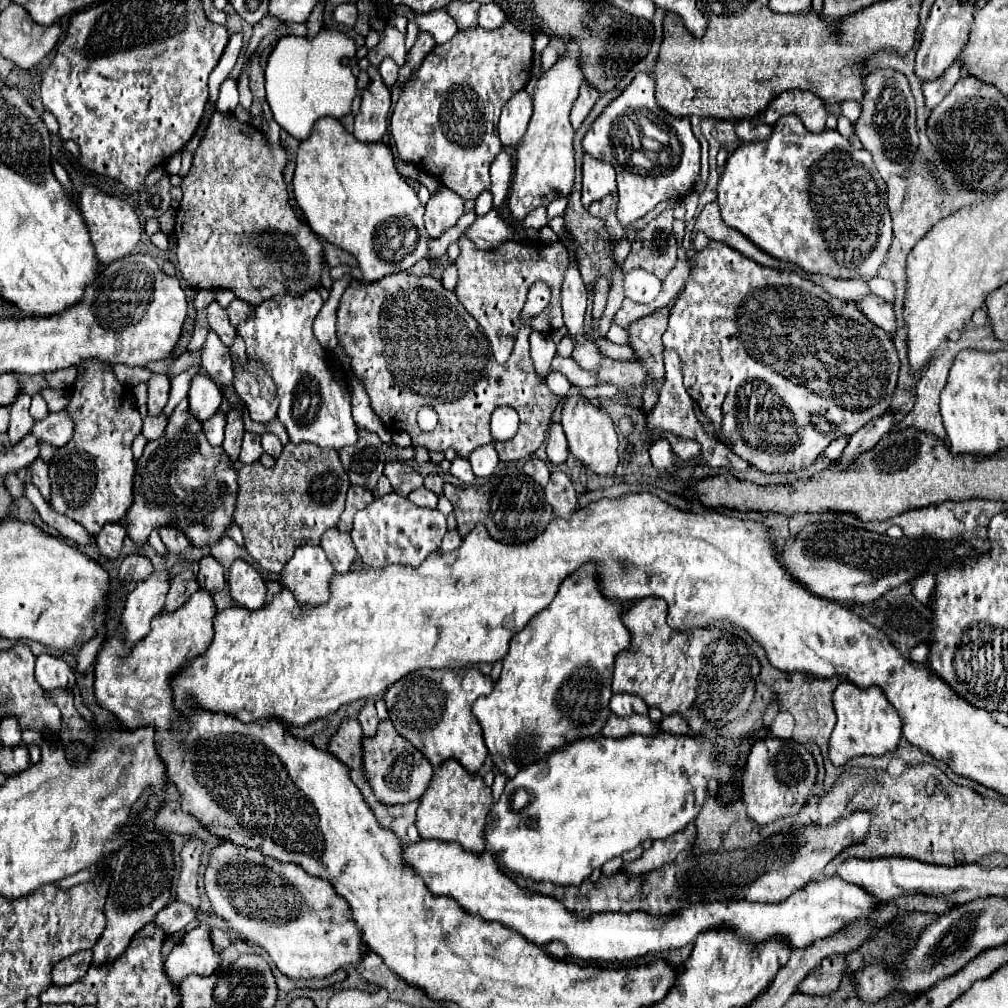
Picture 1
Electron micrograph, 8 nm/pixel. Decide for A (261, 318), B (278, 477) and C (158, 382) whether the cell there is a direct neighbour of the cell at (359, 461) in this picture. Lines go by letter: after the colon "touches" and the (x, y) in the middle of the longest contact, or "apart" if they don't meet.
A: touches (351, 444)
B: touches (343, 466)
C: apart

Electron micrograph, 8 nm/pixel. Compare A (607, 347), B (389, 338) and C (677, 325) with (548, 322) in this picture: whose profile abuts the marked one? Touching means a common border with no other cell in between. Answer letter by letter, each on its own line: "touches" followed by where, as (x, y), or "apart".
A: apart
B: touches (517, 322)
C: apart

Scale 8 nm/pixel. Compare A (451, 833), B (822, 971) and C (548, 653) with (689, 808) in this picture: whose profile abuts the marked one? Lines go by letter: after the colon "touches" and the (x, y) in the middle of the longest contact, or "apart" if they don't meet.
A: touches (485, 825)
B: apart
C: touches (554, 751)

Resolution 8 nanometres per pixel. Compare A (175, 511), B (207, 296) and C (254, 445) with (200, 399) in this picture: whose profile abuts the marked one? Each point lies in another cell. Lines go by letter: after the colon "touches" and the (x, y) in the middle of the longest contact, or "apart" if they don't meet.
A: touches (192, 413)
B: apart
C: apart

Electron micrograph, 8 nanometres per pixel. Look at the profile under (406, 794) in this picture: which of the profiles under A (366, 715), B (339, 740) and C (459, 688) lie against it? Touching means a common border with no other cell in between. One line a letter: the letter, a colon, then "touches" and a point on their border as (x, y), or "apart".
A: touches (375, 732)
B: touches (361, 752)
C: touches (410, 742)

